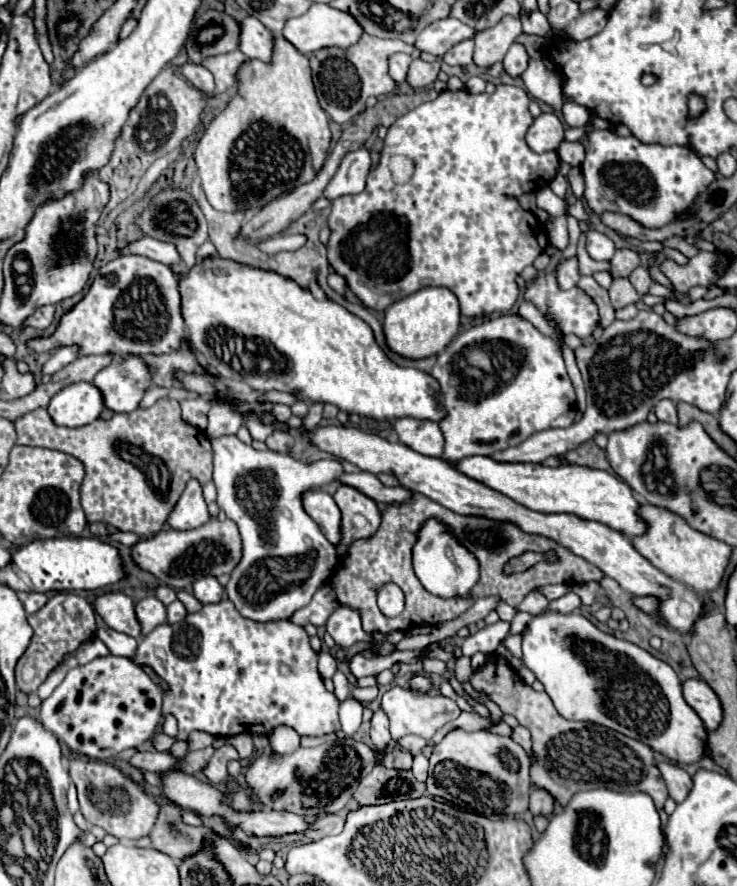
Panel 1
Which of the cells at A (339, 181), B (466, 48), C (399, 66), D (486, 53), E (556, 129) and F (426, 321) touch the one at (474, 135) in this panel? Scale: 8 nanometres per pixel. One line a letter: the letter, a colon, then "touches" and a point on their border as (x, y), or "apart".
A: touches (355, 193)
B: apart
C: apart
D: apart
E: touches (530, 147)
F: touches (426, 287)

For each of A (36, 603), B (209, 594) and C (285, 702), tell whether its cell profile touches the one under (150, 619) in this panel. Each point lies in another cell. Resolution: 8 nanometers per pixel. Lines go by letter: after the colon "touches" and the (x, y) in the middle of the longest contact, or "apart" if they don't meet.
A: apart
B: apart
C: touches (154, 627)

